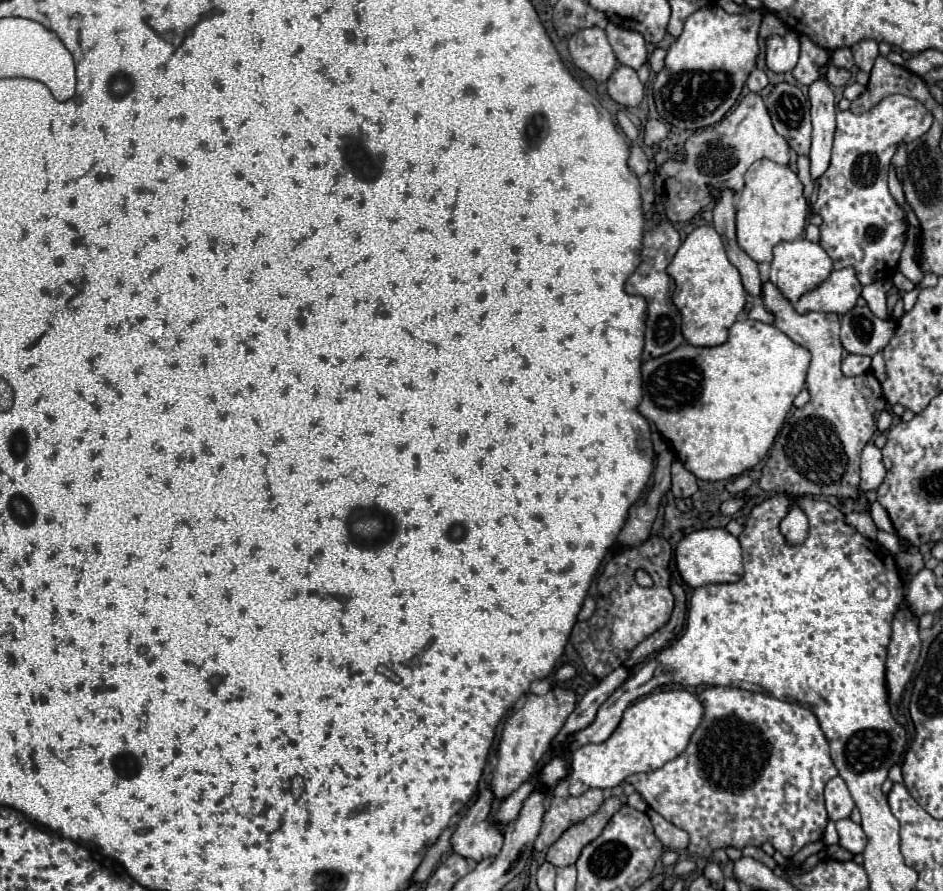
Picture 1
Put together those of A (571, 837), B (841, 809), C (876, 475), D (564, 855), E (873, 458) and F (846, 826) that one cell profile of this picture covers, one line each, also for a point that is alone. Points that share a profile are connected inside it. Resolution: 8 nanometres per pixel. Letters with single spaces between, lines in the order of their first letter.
A D
B
C E
F

